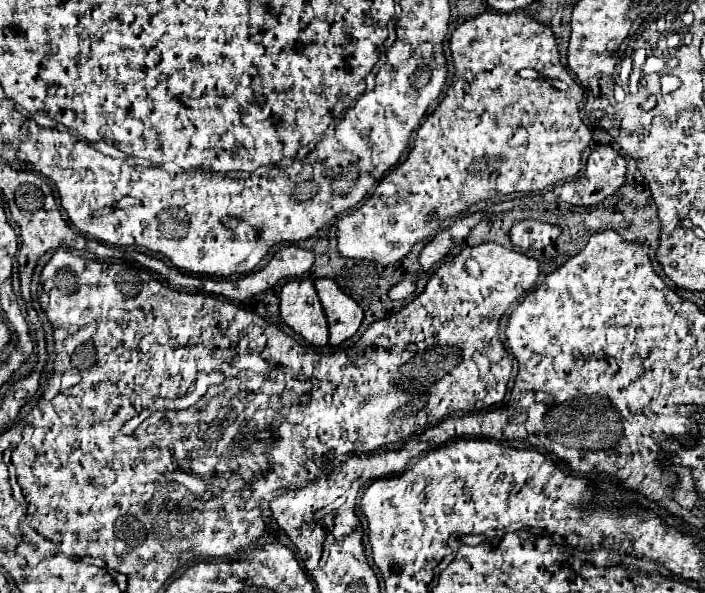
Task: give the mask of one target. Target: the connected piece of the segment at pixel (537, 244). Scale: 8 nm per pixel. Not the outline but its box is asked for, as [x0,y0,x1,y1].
[510,219,561,249]

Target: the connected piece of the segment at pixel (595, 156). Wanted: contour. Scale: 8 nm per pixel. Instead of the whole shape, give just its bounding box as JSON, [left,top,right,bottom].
[544,145,626,205]

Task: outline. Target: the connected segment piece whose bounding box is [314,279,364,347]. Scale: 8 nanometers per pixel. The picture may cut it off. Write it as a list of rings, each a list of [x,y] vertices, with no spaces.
[[[316,279],[314,285],[330,327],[328,345],[336,347],[358,331],[364,317],[362,309],[352,297],[342,293],[332,279]]]

